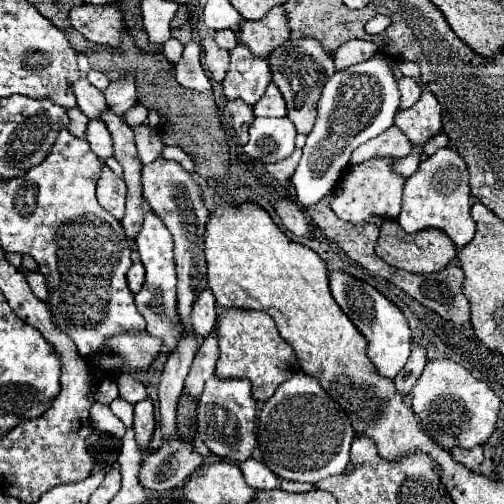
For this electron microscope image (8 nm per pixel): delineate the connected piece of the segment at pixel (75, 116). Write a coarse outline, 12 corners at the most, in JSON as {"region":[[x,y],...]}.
{"region":[[79,107],[67,111],[71,125],[67,127],[75,137],[85,137],[87,117]]}

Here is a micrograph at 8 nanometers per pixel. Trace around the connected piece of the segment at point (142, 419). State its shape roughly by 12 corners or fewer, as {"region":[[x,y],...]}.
{"region":[[153,401],[135,403],[135,439],[149,445],[155,429]]}

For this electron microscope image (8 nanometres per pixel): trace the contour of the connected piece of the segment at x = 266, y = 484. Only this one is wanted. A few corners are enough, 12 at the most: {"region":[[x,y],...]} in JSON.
{"region":[[253,457],[239,463],[247,485],[275,489],[273,471]]}

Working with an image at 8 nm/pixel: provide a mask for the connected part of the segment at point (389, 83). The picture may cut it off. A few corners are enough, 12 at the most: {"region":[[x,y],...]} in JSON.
{"region":[[389,61],[325,83],[293,177],[297,201],[319,203],[353,149],[391,127]]}

